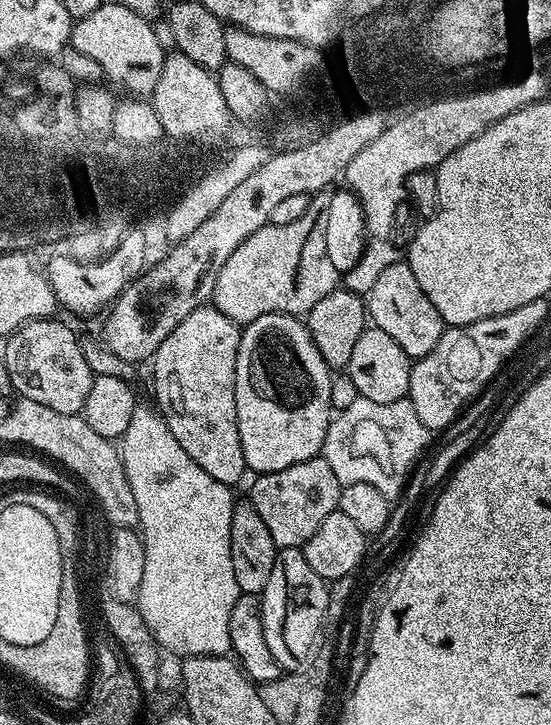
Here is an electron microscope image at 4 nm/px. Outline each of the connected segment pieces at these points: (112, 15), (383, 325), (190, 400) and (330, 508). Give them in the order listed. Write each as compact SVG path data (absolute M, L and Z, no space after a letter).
M101 2L94 14L77 19L72 26L70 46L86 54L86 58L94 58L105 77L112 79L129 97L151 97L154 86L158 86L166 52L158 44L150 21L118 2Z
M406 262L386 266L374 286L370 286L366 293L366 316L375 327L386 330L386 334L406 350L409 358L430 354L430 350L438 346L438 338L442 338L446 327L438 310L434 310L434 302L426 298L426 290L418 286L418 278L414 278L414 270L410 270Z
M197 306L158 346L150 361L156 379L155 407L178 438L178 446L218 482L229 486L243 478L248 468L238 438L238 410L234 398L236 359L241 325L214 306Z
M323 455L311 456L306 462L286 466L286 470L265 472L255 479L250 503L270 530L270 538L274 538L277 549L303 549L304 543L314 535L314 530L322 526L322 521L339 509L342 486L338 478L334 478L334 470L330 470Z

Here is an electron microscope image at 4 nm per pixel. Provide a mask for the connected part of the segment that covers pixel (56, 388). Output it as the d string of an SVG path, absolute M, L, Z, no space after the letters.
M57 318L31 320L3 341L2 362L13 389L23 399L50 406L58 414L75 416L83 413L86 396L94 379L86 357L82 355L81 337L68 324Z

